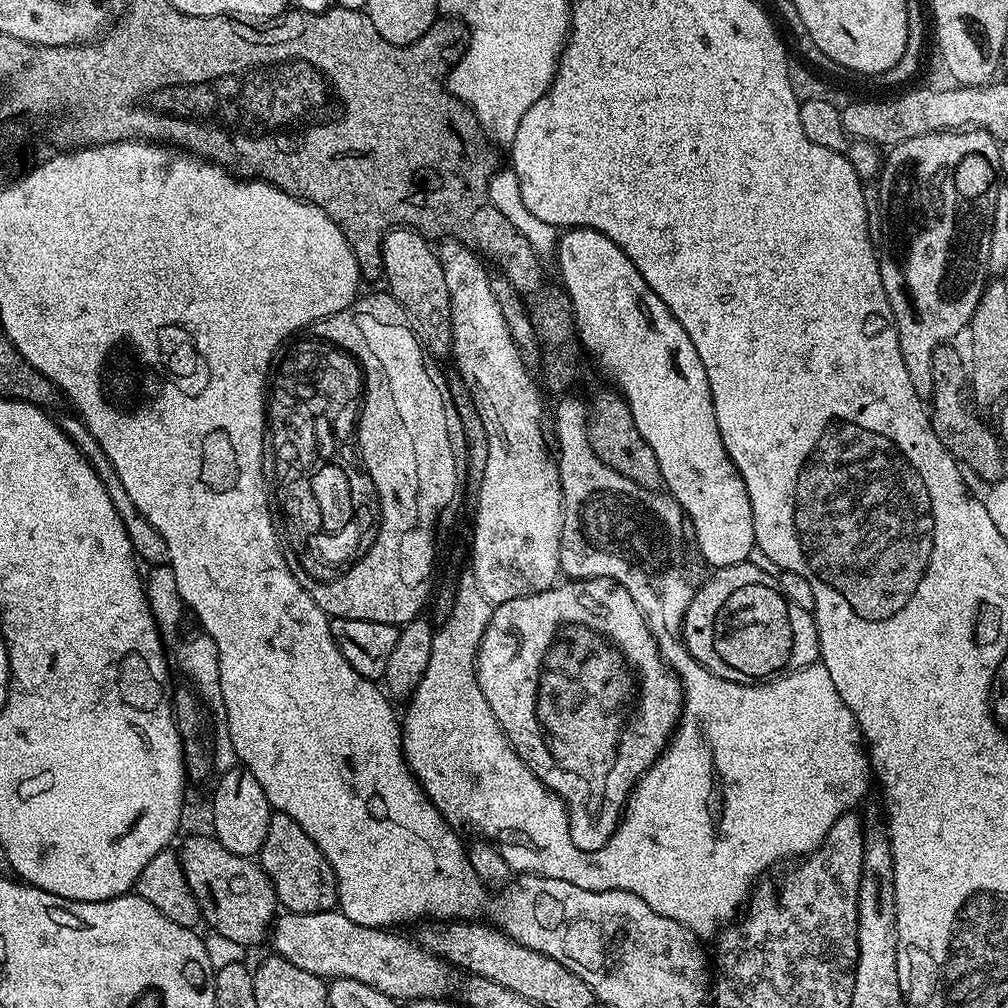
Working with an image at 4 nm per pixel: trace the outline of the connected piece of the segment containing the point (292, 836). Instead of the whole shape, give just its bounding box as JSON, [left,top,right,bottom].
[258,811,337,914]

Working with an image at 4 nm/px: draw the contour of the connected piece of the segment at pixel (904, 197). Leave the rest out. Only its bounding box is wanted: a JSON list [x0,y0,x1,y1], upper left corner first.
[878,130,1000,398]

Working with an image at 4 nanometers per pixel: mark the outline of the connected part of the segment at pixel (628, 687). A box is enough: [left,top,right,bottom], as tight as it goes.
[476,578,684,852]

